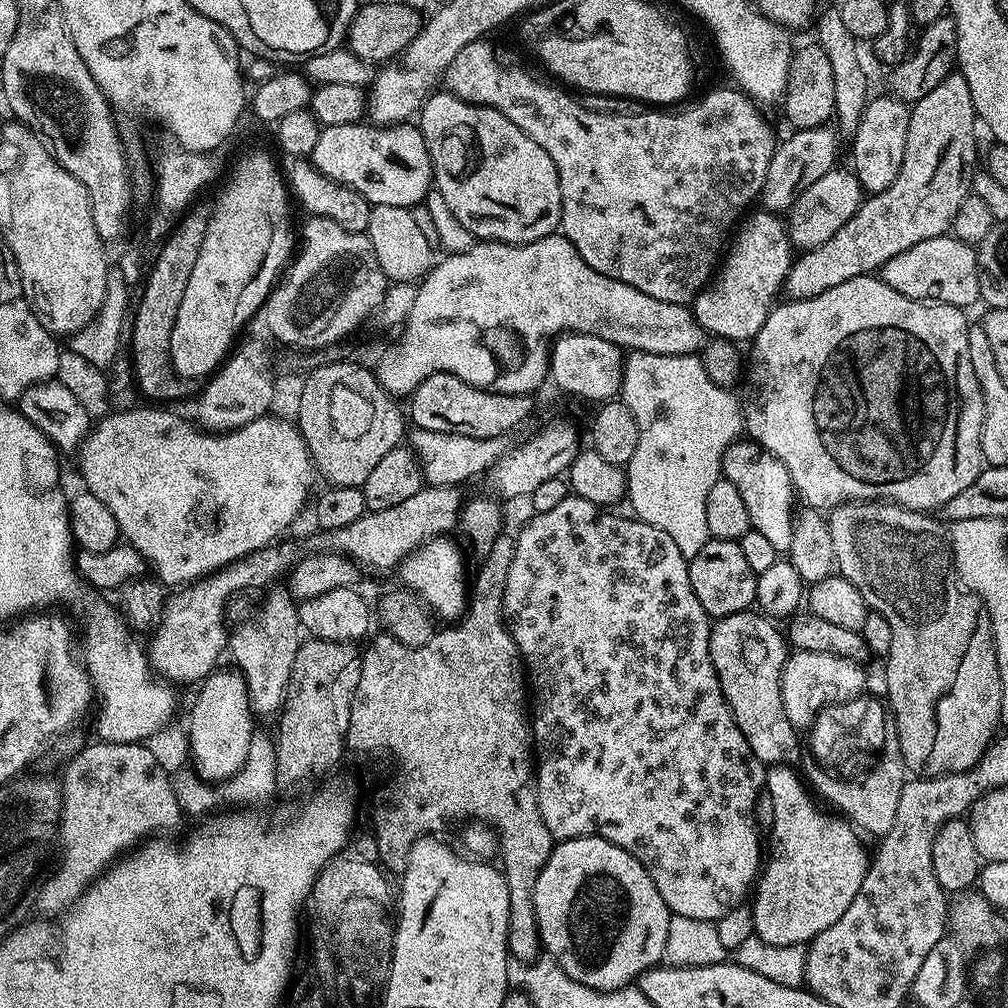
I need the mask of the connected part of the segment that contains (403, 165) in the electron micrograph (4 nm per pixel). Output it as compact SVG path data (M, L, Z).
M361 122L346 126L321 127L312 147L310 163L326 179L362 194L362 198L366 198L373 206L381 204L415 209L434 184L432 163L426 150L424 135L420 133L419 127L408 122L393 126L371 126L369 123Z

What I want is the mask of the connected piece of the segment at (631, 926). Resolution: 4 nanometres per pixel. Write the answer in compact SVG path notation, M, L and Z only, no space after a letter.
M600 836L561 840L553 847L534 886L534 910L543 951L553 956L558 966L570 974L570 978L600 992L629 987L641 973L663 961L666 934L670 931L674 915L666 906L662 894L658 894L658 886L654 886L642 862Z

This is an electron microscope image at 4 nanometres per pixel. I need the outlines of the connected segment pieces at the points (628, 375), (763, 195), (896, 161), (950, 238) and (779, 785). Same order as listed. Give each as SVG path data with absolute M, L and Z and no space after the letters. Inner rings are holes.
M649 352L627 353L624 361L624 383L622 385L622 403L628 407L630 414L634 414L634 422L638 426L638 450L634 450L634 458L626 466L626 500L632 503L635 519L646 522L654 526L673 540L674 546L685 556L690 558L702 550L709 542L708 527L706 526L706 494L710 494L710 486L714 486L716 480L722 476L722 461L724 459L724 450L732 445L737 439L739 432L745 431L744 414L741 401L738 399L735 391L723 388L721 384L716 384L710 378L708 369L703 359L699 360L699 355L689 354L687 356L667 356L666 354L650 354Z
M804 126L793 136L788 136L784 141L777 143L772 150L770 166L766 170L766 182L761 190L759 199L764 200L763 207L767 211L777 214L784 214L791 209L794 203L803 192L822 174L826 174L831 168L837 167L836 160L836 136L838 132L832 126ZM833 128L833 129L832 129Z
M895 95L880 96L869 99L864 107L864 117L858 126L856 135L851 141L852 164L856 176L860 179L861 189L865 193L875 194L886 190L894 178L898 178L898 170L902 166L904 139L908 129L909 105Z
M945 234L938 238L926 238L926 242L918 242L918 246L910 246L910 250L902 250L902 254L894 254L894 258L890 258L890 262L886 262L882 269L882 278L888 283L894 290L898 290L898 294L902 294L906 298L911 300L922 300L925 302L931 302L934 304L949 304L955 308L967 309L968 304L977 303L980 300L980 267L976 261L977 249L971 244L967 244L964 240L956 239L955 235Z
M772 766L766 772L766 791L774 802L774 822L770 829L772 857L769 860L767 857L759 873L758 883L754 888L756 901L750 904L755 935L762 942L774 946L807 945L818 934L822 934L822 930L830 930L830 926L834 926L834 922L838 922L842 914L846 914L850 902L854 902L859 894L870 863L869 853L864 853L864 848L860 845L861 837L857 829L847 819L831 820L819 812L812 802L813 793L806 784L804 789L803 782L792 771L788 766Z

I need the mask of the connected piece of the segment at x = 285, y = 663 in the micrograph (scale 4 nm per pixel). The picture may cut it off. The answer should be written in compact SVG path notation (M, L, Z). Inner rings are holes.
M287 591L272 592L264 604L258 628L244 628L230 640L230 656L236 659L235 667L244 675L248 687L248 702L257 717L281 711L292 678L294 658L302 643L300 610Z

